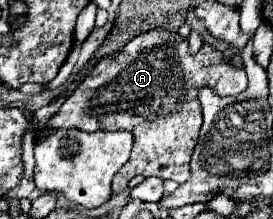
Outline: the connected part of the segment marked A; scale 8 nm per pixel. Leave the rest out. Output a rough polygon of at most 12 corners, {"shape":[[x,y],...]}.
{"shape":[[164,28],[102,58],[44,126],[128,130],[138,174],[190,178],[204,86],[246,90],[214,48]]}

